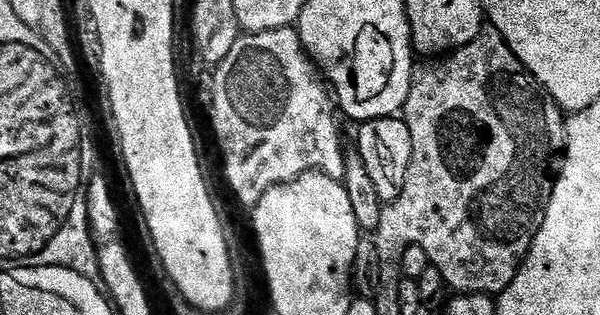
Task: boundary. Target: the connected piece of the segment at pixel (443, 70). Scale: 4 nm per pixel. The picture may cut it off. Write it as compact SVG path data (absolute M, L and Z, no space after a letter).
M485 26L466 46L457 48L455 52L441 55L439 58L429 59L424 63L428 64L422 65L421 68L419 65L415 69L412 77L412 90L402 109L402 119L410 126L412 165L403 189L397 195L401 196L397 198L390 210L386 208L380 213L379 226L374 229L375 253L378 258L393 260L399 256L396 250L402 250L406 244L425 243L438 254L438 262L444 266L444 272L448 275L447 287L453 293L496 298L514 282L514 278L520 270L519 257L523 255L524 248L528 246L532 235L540 232L545 218L548 217L548 207L552 201L554 187L552 159L556 155L556 159L561 155L566 144L566 116L556 104L555 98L537 82L534 74L530 74L530 70L516 57L514 50L510 50L506 38L502 38L502 34L497 28Z

